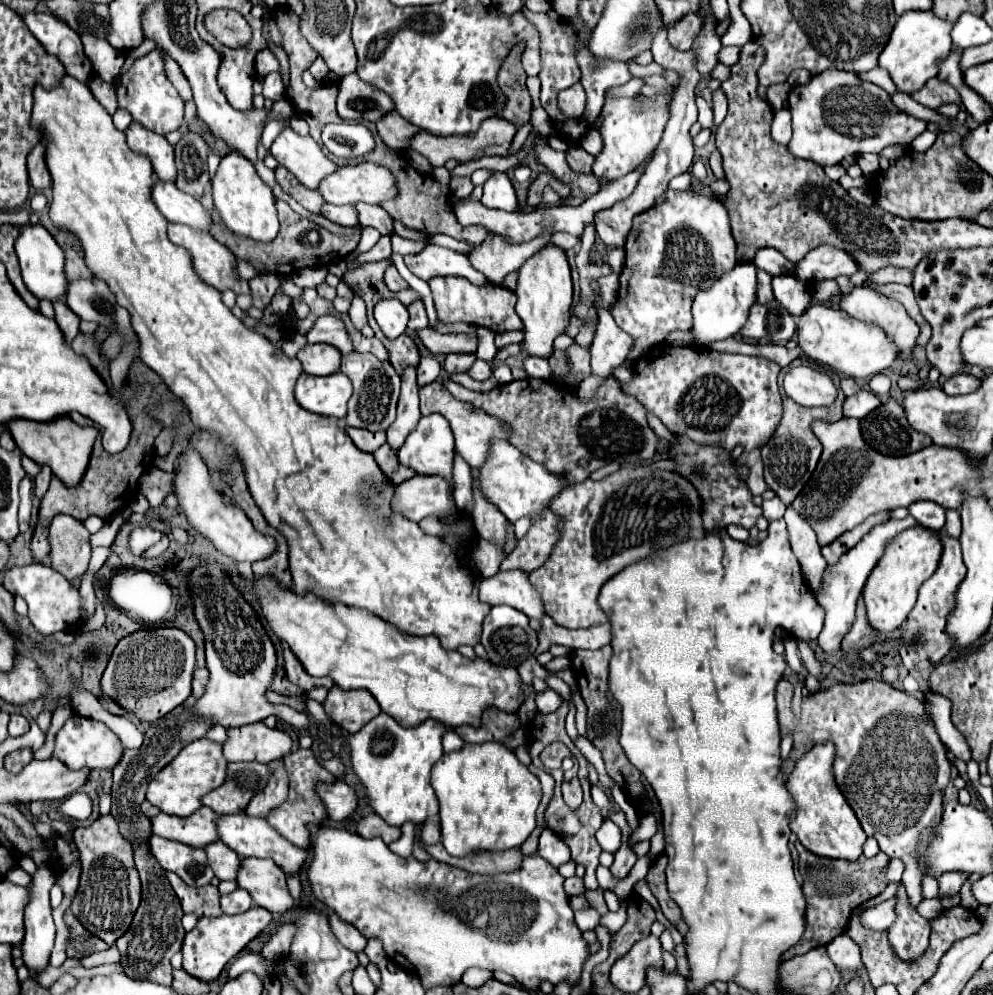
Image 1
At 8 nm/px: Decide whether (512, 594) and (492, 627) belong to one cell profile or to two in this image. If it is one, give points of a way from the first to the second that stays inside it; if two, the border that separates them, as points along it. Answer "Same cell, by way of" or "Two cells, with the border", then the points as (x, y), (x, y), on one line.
Two cells, with the border (492, 607), (498, 605), (511, 606), (511, 608), (516, 608), (517, 610), (524, 612), (530, 619)

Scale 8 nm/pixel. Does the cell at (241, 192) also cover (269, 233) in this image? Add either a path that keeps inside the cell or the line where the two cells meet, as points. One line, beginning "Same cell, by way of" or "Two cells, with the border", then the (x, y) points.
Same cell, by way of (272, 226)

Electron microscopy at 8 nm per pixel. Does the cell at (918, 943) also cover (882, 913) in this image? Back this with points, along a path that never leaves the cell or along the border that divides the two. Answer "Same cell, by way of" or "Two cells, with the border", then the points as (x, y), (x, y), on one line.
Two cells, with the border (886, 933), (888, 929), (897, 921), (898, 918), (896, 911), (898, 898), (896, 896)

